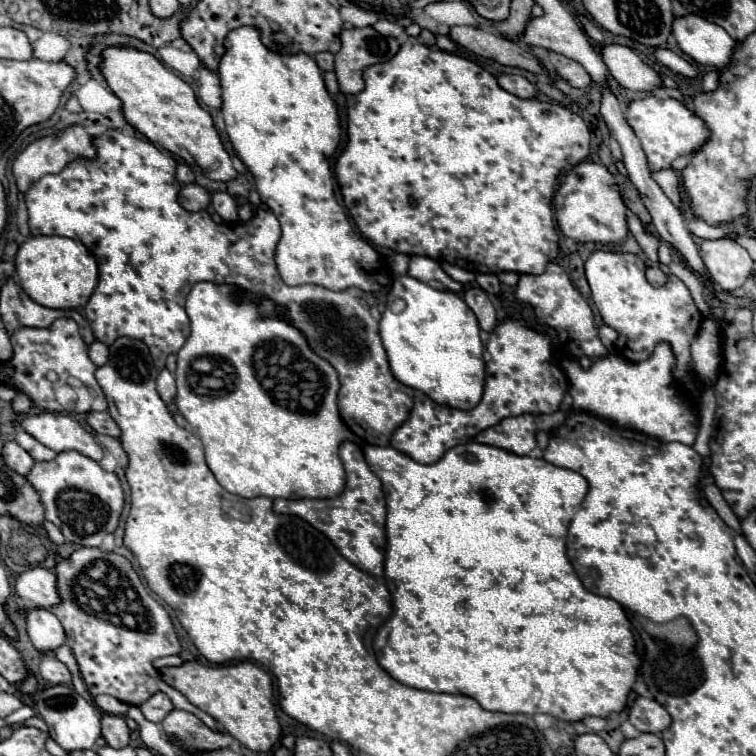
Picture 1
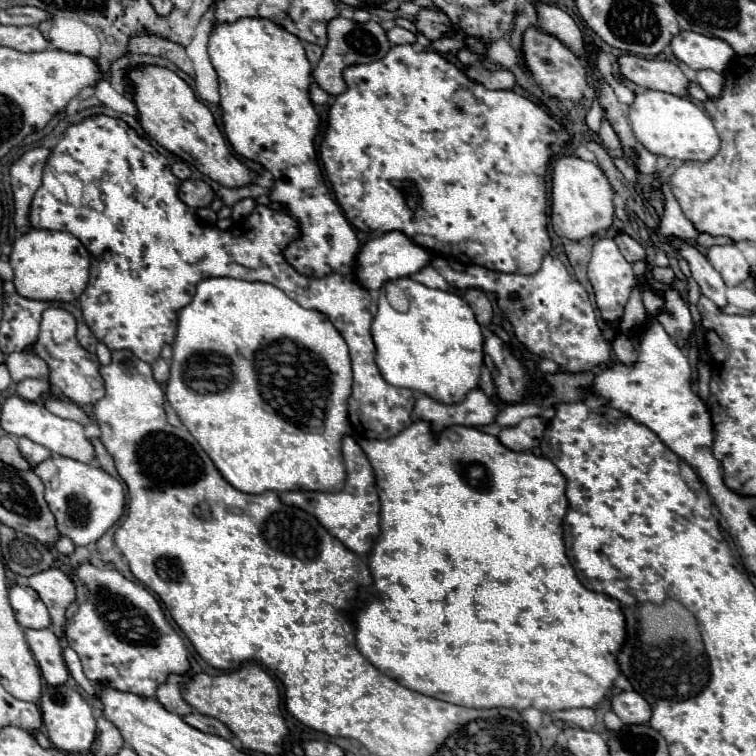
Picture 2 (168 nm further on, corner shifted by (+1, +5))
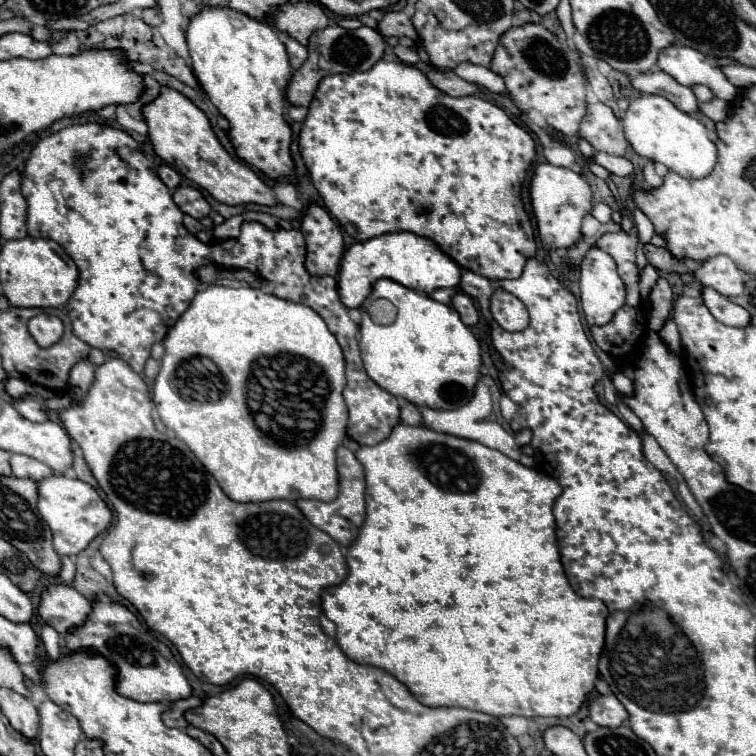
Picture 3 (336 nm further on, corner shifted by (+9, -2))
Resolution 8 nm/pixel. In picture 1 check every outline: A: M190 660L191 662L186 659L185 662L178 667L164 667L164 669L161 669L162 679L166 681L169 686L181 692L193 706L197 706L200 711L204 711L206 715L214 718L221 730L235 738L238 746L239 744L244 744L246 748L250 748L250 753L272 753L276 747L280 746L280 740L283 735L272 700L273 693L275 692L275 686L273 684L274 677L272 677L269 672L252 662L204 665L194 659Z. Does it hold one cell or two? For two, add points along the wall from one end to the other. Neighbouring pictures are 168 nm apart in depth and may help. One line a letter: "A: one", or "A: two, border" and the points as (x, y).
A: one

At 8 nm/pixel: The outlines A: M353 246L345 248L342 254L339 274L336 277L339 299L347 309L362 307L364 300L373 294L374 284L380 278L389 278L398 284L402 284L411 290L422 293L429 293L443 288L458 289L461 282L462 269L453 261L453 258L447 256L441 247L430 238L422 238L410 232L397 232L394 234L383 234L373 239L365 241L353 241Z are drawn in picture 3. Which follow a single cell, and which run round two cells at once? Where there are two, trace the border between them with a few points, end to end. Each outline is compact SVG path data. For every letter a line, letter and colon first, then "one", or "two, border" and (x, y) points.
A: one

